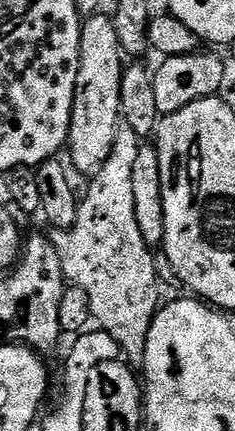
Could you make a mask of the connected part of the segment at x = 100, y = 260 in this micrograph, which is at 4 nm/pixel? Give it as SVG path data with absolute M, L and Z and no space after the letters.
M124 129L117 130L116 139L112 142L110 153L106 157L104 164L100 166L89 179L88 187L82 191L81 199L79 200L77 217L68 230L61 230L59 233L51 236L52 247L58 253L58 261L64 270L65 280L71 286L82 289L82 293L86 295L89 316L94 320L95 326L101 331L110 333L110 337L114 337L114 341L120 347L120 354L133 368L140 369L144 366L144 354L146 353L146 337L150 333L150 325L152 324L152 317L154 314L154 306L148 298L152 295L152 286L156 283L156 263L152 260L153 252L146 245L142 233L138 233L138 221L134 218L134 188L133 183L133 170L134 170L134 157L138 157L138 149L142 145L141 140L136 137L130 137L129 132Z

